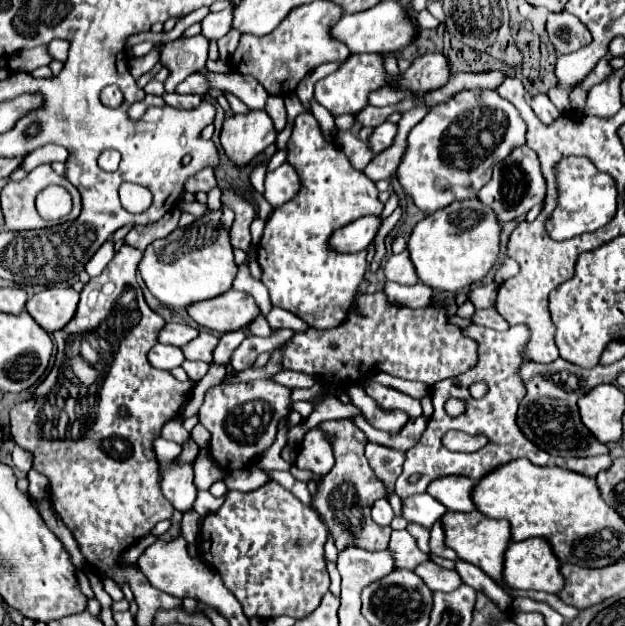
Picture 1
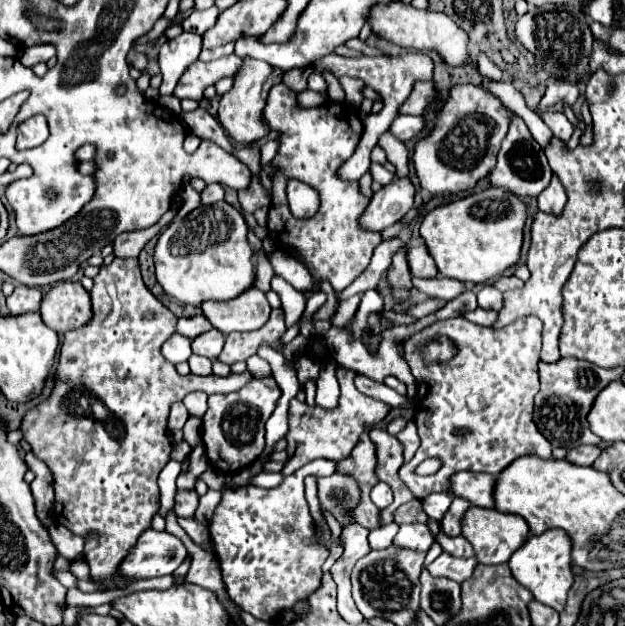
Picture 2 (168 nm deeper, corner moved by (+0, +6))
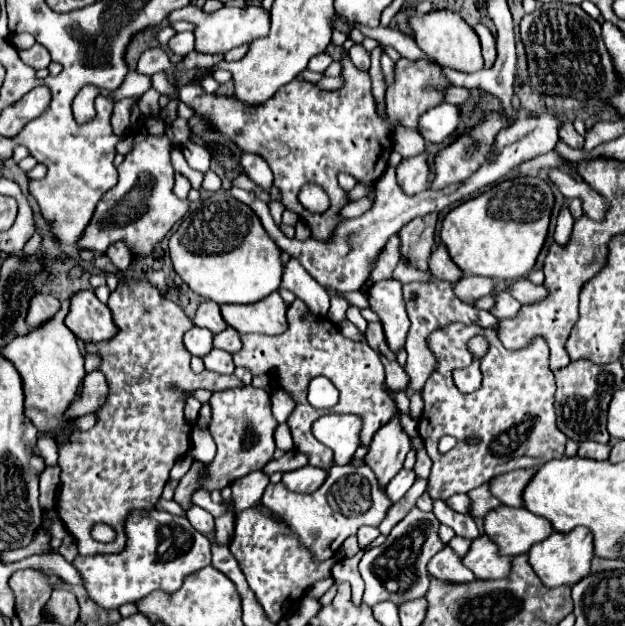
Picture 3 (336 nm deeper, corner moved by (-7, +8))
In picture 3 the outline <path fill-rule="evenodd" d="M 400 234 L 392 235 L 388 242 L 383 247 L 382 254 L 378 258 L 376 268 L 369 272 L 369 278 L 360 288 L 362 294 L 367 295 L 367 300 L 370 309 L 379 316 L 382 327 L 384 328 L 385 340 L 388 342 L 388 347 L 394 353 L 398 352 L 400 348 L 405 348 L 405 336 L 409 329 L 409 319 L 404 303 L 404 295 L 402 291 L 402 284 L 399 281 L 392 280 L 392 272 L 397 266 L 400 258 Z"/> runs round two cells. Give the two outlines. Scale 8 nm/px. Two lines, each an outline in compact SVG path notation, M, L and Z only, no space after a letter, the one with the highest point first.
M399 233L392 235L384 245L382 254L380 254L380 258L378 258L376 268L372 272L369 272L368 280L364 282L364 285L360 288L362 294L366 294L372 283L392 278L394 268L397 266L398 262L401 261L399 237Z
M387 279L372 283L366 292L369 307L379 316L385 340L394 353L405 348L405 336L409 329L402 286L399 281Z

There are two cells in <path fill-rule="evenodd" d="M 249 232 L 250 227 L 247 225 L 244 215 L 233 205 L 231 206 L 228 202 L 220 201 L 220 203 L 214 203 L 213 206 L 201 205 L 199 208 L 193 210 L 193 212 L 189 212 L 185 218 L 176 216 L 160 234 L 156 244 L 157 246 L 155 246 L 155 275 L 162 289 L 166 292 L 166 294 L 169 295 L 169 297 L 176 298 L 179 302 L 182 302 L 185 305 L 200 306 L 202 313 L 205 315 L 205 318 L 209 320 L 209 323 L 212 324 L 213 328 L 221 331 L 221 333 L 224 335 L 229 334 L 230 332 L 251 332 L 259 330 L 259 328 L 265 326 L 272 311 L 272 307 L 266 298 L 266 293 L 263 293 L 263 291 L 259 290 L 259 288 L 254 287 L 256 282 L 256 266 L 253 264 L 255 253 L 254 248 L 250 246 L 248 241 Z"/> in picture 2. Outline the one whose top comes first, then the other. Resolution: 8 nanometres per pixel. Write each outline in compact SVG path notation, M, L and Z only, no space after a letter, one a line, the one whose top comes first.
M225 201L201 205L185 218L176 216L155 246L155 275L160 286L169 297L185 305L237 298L256 282L255 253L248 241L249 232L244 215Z
M256 287L249 288L233 300L209 300L200 307L213 328L224 335L259 330L265 326L272 311L266 293Z

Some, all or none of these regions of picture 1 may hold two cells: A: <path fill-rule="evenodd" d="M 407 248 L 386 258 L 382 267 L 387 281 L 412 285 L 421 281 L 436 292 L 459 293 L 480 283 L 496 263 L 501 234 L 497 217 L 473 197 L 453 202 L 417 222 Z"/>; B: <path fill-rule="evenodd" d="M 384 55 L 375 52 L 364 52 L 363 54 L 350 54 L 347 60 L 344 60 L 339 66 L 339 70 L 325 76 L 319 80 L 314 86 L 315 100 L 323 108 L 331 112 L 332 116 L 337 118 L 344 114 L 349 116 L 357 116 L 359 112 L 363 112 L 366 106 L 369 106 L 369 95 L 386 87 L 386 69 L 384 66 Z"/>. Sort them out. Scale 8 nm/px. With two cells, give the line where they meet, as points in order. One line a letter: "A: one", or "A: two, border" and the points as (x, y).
A: two, border (406, 248), (408, 258), (419, 280)
B: one

